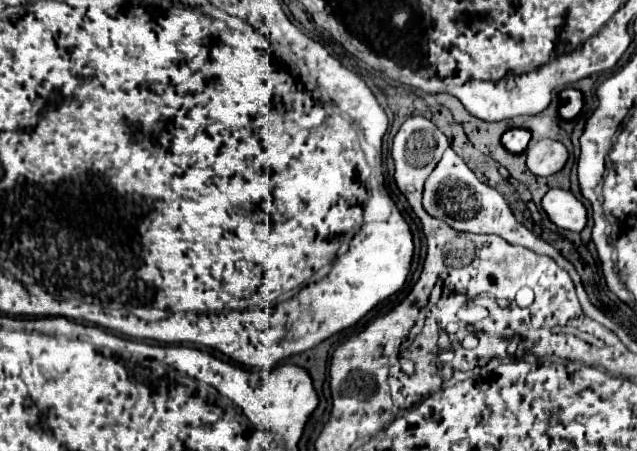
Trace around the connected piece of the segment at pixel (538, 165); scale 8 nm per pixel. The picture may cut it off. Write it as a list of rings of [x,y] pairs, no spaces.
[[[538,140],[528,146],[526,156],[530,172],[534,172],[536,176],[550,176],[562,170],[568,160],[568,150],[558,140]]]

